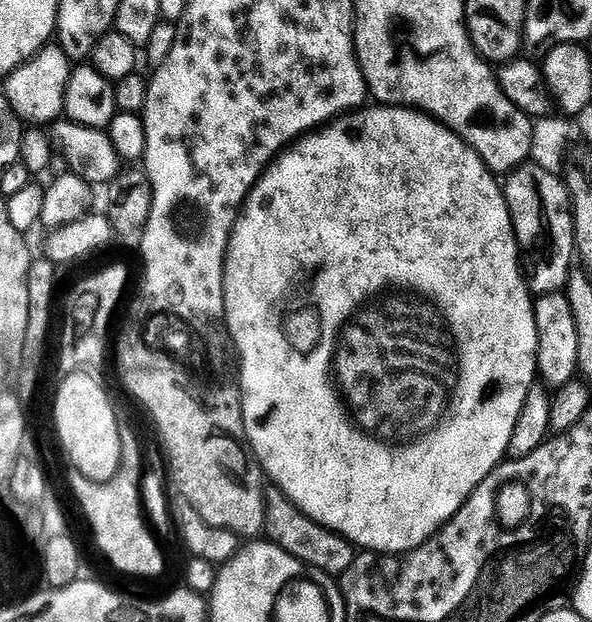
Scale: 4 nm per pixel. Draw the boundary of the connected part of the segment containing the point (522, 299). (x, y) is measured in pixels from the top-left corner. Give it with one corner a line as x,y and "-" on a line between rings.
366,106
366,107
363,107
363,108
362,108
362,109
361,109
361,110
355,110
355,111
353,111
353,112
351,112
351,113
349,113
349,114
343,114
343,115
341,115
341,116
339,116
339,117
337,117
337,118
335,118
335,119
333,119
333,120
331,120
331,121
329,121
329,123
327,123
327,124
326,124
326,125
325,125
325,126
323,126
323,127
321,127
321,128
319,128
319,129
317,129
317,130
315,130
315,131
313,131
313,132
311,132
311,133
309,133
309,134
306,134
306,135
303,135
303,136
302,136
302,137
301,137
301,138
298,138
298,139
295,139
295,140
294,140
294,141
293,141
293,143
291,143
291,144
290,144
290,145
289,145
289,147
287,147
287,148
286,148
286,149
285,149
285,151
283,151
283,152
282,152
282,153
281,153
281,155
279,155
279,156
278,156
278,157
277,157
277,159
275,159
275,160
274,160
274,161
273,161
273,163
271,163
271,165
270,165
270,167
269,167
269,168
267,168
267,169
266,169
266,171
265,171
265,172
263,172
263,174
262,174
262,177
261,177
261,178
259,178
259,179
258,179
258,180
257,180
257,181
256,181
256,182
255,182
255,183
254,183
254,188
253,188
253,189
252,189
252,191
251,191
251,192
250,192
250,194
249,194
249,196
247,196
247,198
246,198
246,203
245,203
245,205
244,205
244,207
243,207
243,209
242,209
242,211
241,211
241,213
240,213
240,215
239,215
239,218
238,218
238,221
237,221
237,222
235,222
235,223
234,223
234,232
233,232
233,234
231,234
231,235
230,235
230,245
229,245
229,246
228,246
228,250
227,250
227,251
226,251
226,273
225,273
225,274
224,274
224,294
225,294
225,295
226,295
226,309
227,309
227,310
228,310
228,311
230,311
230,317
228,317
228,318
229,318
229,319
230,319
230,322
231,322
231,325
232,325
232,332
233,332
233,333
234,333
234,334
235,334
235,336
238,336
238,343
237,343
237,344
239,344
239,345
240,345
240,352
239,352
239,353
238,353
238,358
240,358
240,360
241,360
241,364
242,364
242,365
243,365
243,366
244,366
244,367
245,367
245,368
247,368
247,369
246,369
246,387
247,387
247,388
246,388
246,392
247,392
247,393
248,393
248,395
247,395
247,396
246,396
246,399
244,399
244,400
243,400
243,402
242,402
242,403
240,403
240,410
242,410
242,424
243,424
243,426
244,426
244,427
246,427
246,436
245,436
245,435
244,435
244,440
245,440
245,443
246,443
246,444
247,444
247,445
248,445
248,447
249,447
249,449
250,449
250,451
251,451
251,453
252,453
252,455
253,455
253,457
254,457
254,459
255,459
255,460
257,460
257,462
258,462
258,464
259,464
259,465
260,465
260,466
261,466
261,468
262,468
262,471
263,471
263,473
265,473
265,475
266,475
266,476
267,476
267,477
268,477
268,480
269,480
269,483
270,483
270,484
271,484
271,485
273,485
273,487
276,487
276,488
279,488
279,489
280,489
280,491
282,491
282,493
284,493
284,495
286,495
286,496
287,496
287,498
288,498
288,499
289,499
289,500
291,500
291,501
292,501
292,502
293,502
293,503
294,503
294,505
296,505
296,506
297,506
297,507
298,507
298,508
299,508
299,510
300,510
300,511
302,511
302,512
303,512
303,513
304,513
304,514
308,514
308,515
309,515
309,516
310,516
310,517
312,517
312,519
313,519
313,520
314,520
314,521
316,521
316,523
318,523
318,524
323,524
323,525
324,525
324,527
325,527
325,528
331,528
331,530
332,530
332,531
334,531
334,532
338,532
338,533
340,533
340,534
341,534
341,536
342,536
342,537
343,537
343,538
345,538
345,540
348,540
348,541
350,541
350,543
351,543
351,544
353,544
353,545
355,545
355,546
357,546
357,547
358,547
358,548
359,548
359,549
362,549
362,550
365,550
365,551
367,551
367,552
373,552
373,553
375,553
375,554
405,554
405,553
407,553
407,552
411,552
411,550
413,550
413,548
419,548
419,547
420,547
420,545
421,545
421,544
423,544
423,542
425,542
425,541
426,541
426,540
429,540
429,539
430,539
430,537
431,537
431,536
433,536
433,535
434,535
434,533
435,533
435,532
437,532
437,531
438,531
438,529
440,529
440,528
443,528
443,527
444,527
444,526
445,526
445,524
447,524
447,523
448,523
448,522
449,522
449,520
450,520
450,519
452,519
452,517
453,517
453,516
455,516
455,514
457,514
457,513
458,513
458,512
459,512
459,510
461,510
461,509
462,509
462,507
463,507
463,506
464,506
464,502
465,502
465,501
466,501
466,500
467,500
467,499
468,499
468,497
469,497
469,496
470,496
470,495
472,495
472,493
473,493
473,492
474,492
474,491
475,491
475,490
476,490
476,486
480,486
480,482
484,482
484,478
488,478
488,474
489,474
489,473
490,473
490,472
492,472
492,471
494,471
494,469
495,469
495,468
497,468
497,467
498,467
498,465
499,465
499,464
501,464
501,463
503,463
503,461
505,461
505,460
506,460
506,459
507,459
507,456
508,456
508,453
509,453
509,450
510,450
510,439
511,439
511,438
512,438
512,430
516,430
516,418
520,418
520,410
524,410
524,398
528,398
528,390
529,390
529,389
530,389
530,387
531,387
531,386
533,386
533,385
534,385
534,384
535,384
535,383
536,383
536,377
537,377
537,376
538,376
538,375
539,375
539,373
538,373
538,335
537,335
537,334
536,334
536,318
535,318
535,317
534,317
534,300
533,300
533,299
532,299
532,293
531,293
531,291
530,291
530,289
529,289
529,287
528,287
528,285
527,285
527,283
526,283
526,281
525,281
525,279
524,279
524,268
523,268
523,265
522,265
522,264
521,264
521,263
520,263
520,253
519,253
519,250
518,250
518,240
517,240
517,238
515,238
515,237
514,237
514,227
513,227
513,226
512,226
512,218
511,218
511,217
510,217
510,211
509,211
509,210
508,210
508,206
507,206
507,205
506,205
506,194
505,194
505,191
504,191
504,188
503,188
503,185
502,185
502,184
501,184
501,183
499,183
499,181
498,181
498,184
497,184
497,182
496,182
496,181
494,181
494,180
497,180
497,179
496,179
496,176
495,176
495,173
493,173
493,172
491,172
491,171
490,171
490,169
489,169
489,168
487,168
487,167
486,167
486,163
484,163
484,162
483,162
483,160
482,160
482,159
480,159
480,158
479,158
479,157
478,157
478,155
477,155
477,154
475,154
475,153
474,153
474,150
473,150
473,148
471,148
471,147
470,147
470,145
469,145
469,144
467,144
467,143
466,143
466,141
464,141
464,140
462,140
462,139
460,139
460,137
459,137
459,136
458,136
458,135
457,135
457,134
455,134
455,132
451,132
451,131
450,131
450,129
449,129
449,128
447,128
447,127
446,127
446,125
444,125
444,124
440,124
440,123
438,123
438,121
437,121
437,120
435,120
435,119
434,119
434,117
432,117
432,116
427,116
427,115
426,115
426,113
424,113
424,112
419,112
419,111
417,111
417,110
415,110
415,109
412,109
412,108
407,108
407,107
405,107
405,106
373,106
373,107
374,107
374,108
370,108
370,107
371,107
371,106

